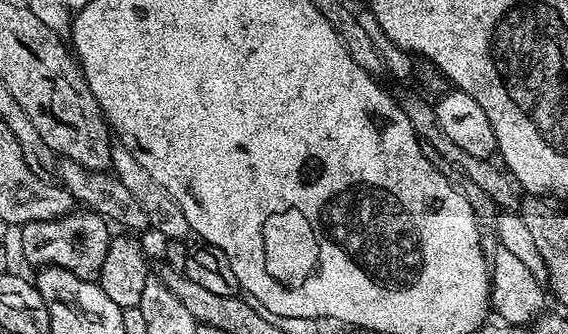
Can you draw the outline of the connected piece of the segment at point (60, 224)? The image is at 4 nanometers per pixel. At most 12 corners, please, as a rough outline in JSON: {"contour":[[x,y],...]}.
{"contour":[[99,214],[25,222],[33,267],[99,279],[110,241]]}

